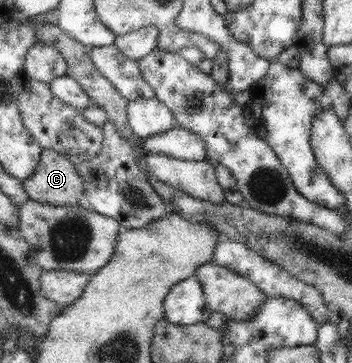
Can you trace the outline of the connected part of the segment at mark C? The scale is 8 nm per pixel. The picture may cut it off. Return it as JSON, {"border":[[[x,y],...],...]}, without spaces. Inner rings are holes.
{"border":[[[43,149],[36,172],[30,178],[24,180],[23,183],[30,199],[40,203],[78,208],[80,207],[80,198],[86,196],[85,182],[79,173],[78,166],[57,150]]]}

